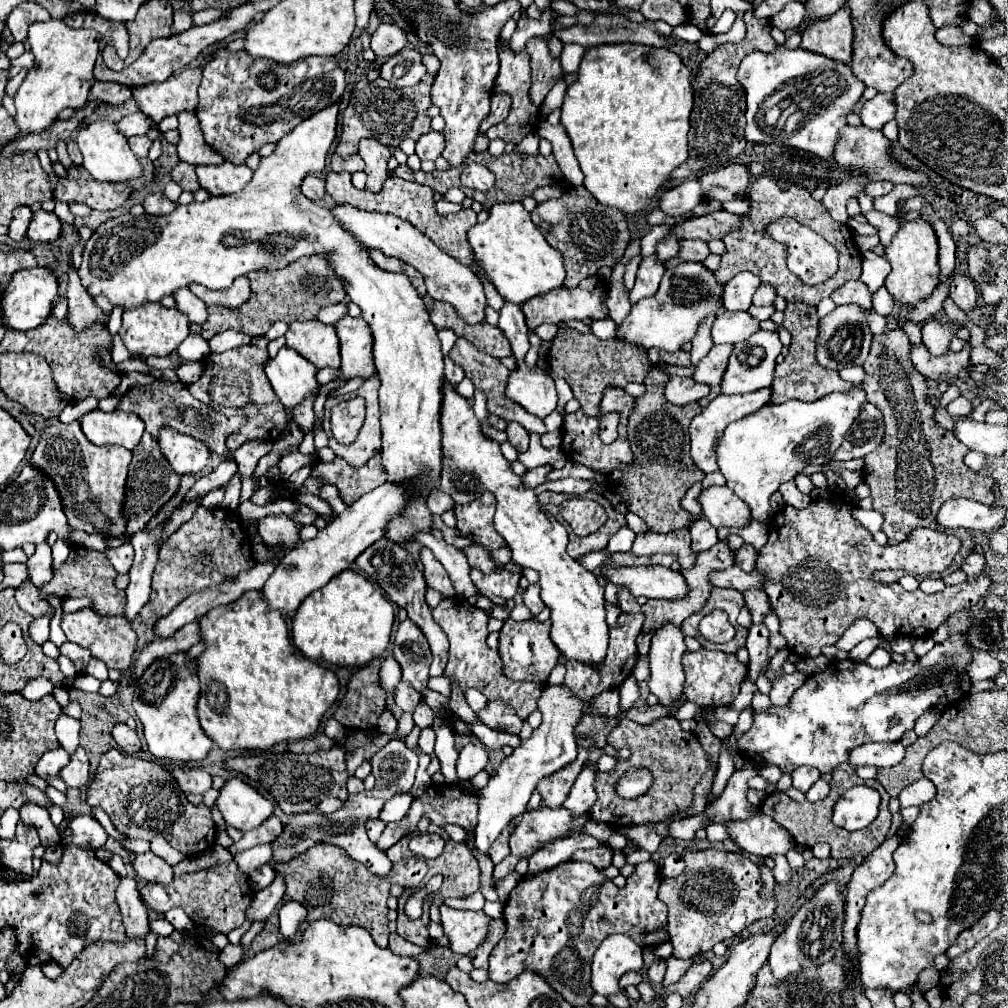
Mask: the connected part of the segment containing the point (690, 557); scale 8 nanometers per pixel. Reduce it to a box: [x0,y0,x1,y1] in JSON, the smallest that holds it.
[633,528,695,568]

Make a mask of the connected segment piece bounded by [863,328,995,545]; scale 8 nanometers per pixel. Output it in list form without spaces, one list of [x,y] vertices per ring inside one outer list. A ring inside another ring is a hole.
[[[893,328],[873,336],[863,370],[867,398],[883,412],[885,422],[881,444],[875,452],[865,456],[863,480],[871,488],[873,508],[883,514],[881,530],[887,534],[889,545],[902,542],[915,528],[933,528],[939,532],[935,514],[949,498],[969,498],[981,504],[993,504],[993,478],[979,476],[967,468],[963,456],[969,450],[949,430],[935,424],[931,416],[935,406],[927,398],[925,378],[915,372],[911,364],[907,334]]]

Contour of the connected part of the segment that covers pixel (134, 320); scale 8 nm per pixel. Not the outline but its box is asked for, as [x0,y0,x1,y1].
[119,304,189,356]

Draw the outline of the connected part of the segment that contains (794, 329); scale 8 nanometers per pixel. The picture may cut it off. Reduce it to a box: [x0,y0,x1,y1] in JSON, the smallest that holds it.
[771,302,853,404]

